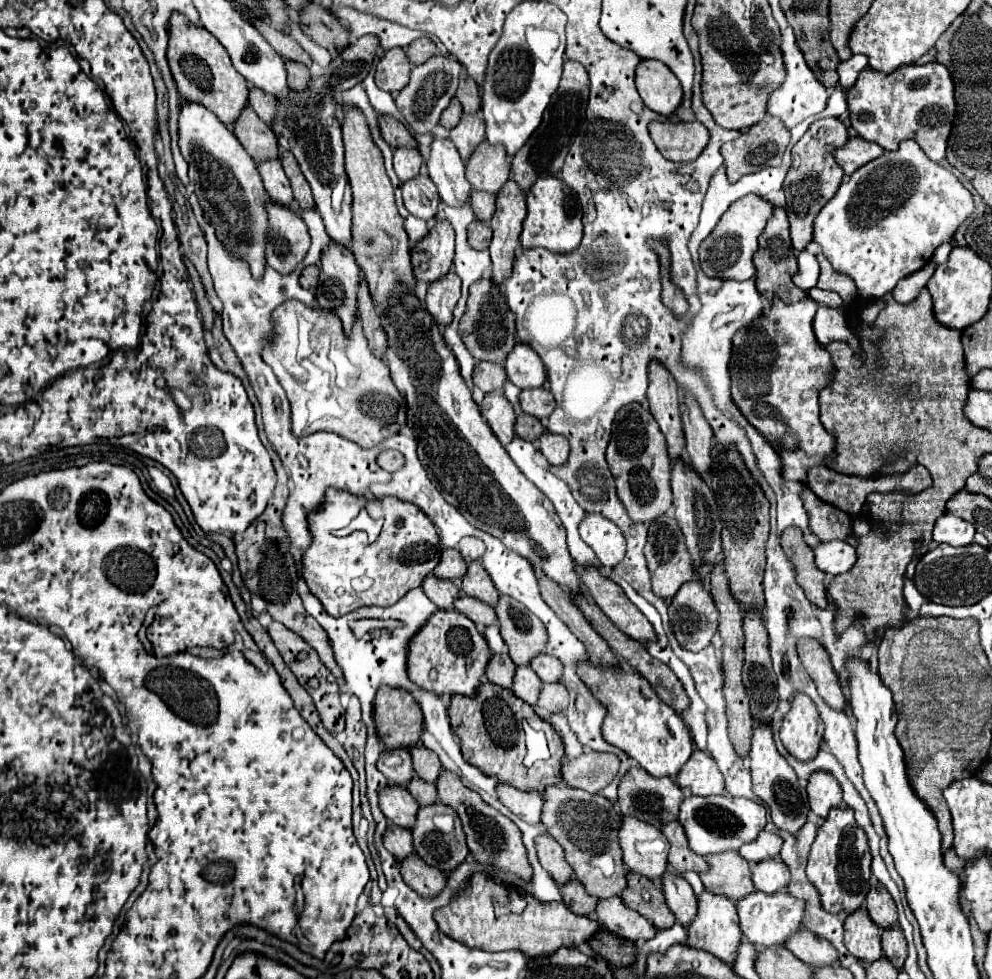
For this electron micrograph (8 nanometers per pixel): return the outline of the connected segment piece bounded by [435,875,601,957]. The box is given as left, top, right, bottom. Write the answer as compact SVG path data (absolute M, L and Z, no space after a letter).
M475 875L471 879L471 889L465 895L453 899L447 907L435 911L435 921L445 935L449 935L451 939L457 939L459 943L467 947L477 947L483 951L519 949L527 957L551 955L561 947L575 947L575 945L587 943L587 937L593 937L595 931L601 929L601 925L595 919L571 913L571 909L567 909L563 901L561 903L539 903L531 895L523 895L527 901L523 913L509 913L509 915L497 917L491 911L495 909L495 903L509 901L505 895L507 895L505 887L495 885L483 875Z

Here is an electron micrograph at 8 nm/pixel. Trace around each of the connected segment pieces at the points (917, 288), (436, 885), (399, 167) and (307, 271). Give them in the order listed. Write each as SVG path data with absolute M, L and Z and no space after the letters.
M929 263L923 269L919 269L919 273L911 273L911 277L905 277L903 281L899 281L899 285L895 285L895 289L891 291L891 297L895 301L901 301L903 305L915 301L915 297L921 293L921 289L931 279L933 271L935 271L935 263Z
M411 855L401 863L401 875L415 893L427 899L437 897L447 885L447 877L439 869L421 861L417 855Z
M397 147L395 149L393 167L395 167L395 173L397 173L401 183L419 175L421 163L423 163L423 159L421 159L421 153L417 149L409 149L409 147Z
M315 265L305 267L305 269L303 269L303 275L301 275L301 279L299 279L299 283L301 283L305 289L315 291L315 287L317 287L317 283L319 283L319 267L315 267Z

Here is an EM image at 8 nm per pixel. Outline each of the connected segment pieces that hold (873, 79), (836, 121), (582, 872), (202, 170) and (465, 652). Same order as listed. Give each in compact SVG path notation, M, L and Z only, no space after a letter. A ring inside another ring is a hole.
M941 63L903 65L895 73L875 73L863 69L855 85L847 91L847 105L851 111L851 127L865 141L875 141L887 151L895 151L903 139L913 139L921 145L931 161L947 157L947 139L953 129L957 111L955 83Z
M827 117L815 121L809 131L793 147L793 165L785 177L785 195L787 195L787 217L791 223L791 241L795 249L805 249L813 237L813 221L821 207L835 195L843 181L843 169L835 161L835 149L847 145L849 131L839 117Z
M553 785L545 789L545 805L543 805L543 825L549 835L565 849L565 859L573 867L575 877L585 885L587 893L599 899L621 895L627 887L627 869L623 865L623 853L619 845L619 829L623 815L613 809L613 803L603 795L593 795L583 789L575 789L569 785ZM609 853L615 861L615 871L611 877L603 877L603 869L593 865L593 859Z
M185 103L179 115L179 147L189 163L189 179L195 187L195 195L205 217L215 225L217 237L227 245L233 257L247 261L251 275L263 279L265 273L265 249L267 249L267 191L259 177L257 163L239 145L239 139L227 129L211 111L197 103Z
M437 611L427 625L411 639L409 647L409 679L419 687L435 693L435 695L467 695L473 697L479 691L481 677L487 669L487 661L491 659L489 645L485 637L477 631L475 623L457 611ZM437 669L439 679L435 683L429 681L429 671Z

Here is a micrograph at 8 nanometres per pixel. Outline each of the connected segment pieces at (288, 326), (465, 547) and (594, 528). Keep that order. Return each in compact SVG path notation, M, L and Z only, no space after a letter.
M287 301L281 307L277 307L273 319L275 319L275 337L273 337L275 341L267 349L263 349L263 361L273 369L275 377L279 379L289 397L291 423L293 433L297 437L315 431L335 431L355 441L357 445L371 449L375 445L381 445L387 437L393 437L393 433L399 433L399 429L405 425L407 419L405 399L391 381L387 363L383 359L377 359L369 351L359 321L355 323L351 337L345 339L339 317L321 309L311 309L299 301Z
M465 537L465 539L459 541L459 553L463 555L463 559L467 563L471 563L471 561L479 559L485 553L485 545L477 537Z
M589 513L579 525L579 533L581 539L595 551L603 567L615 567L619 565L619 561L623 561L627 545L623 533L615 523L607 521L601 515Z

